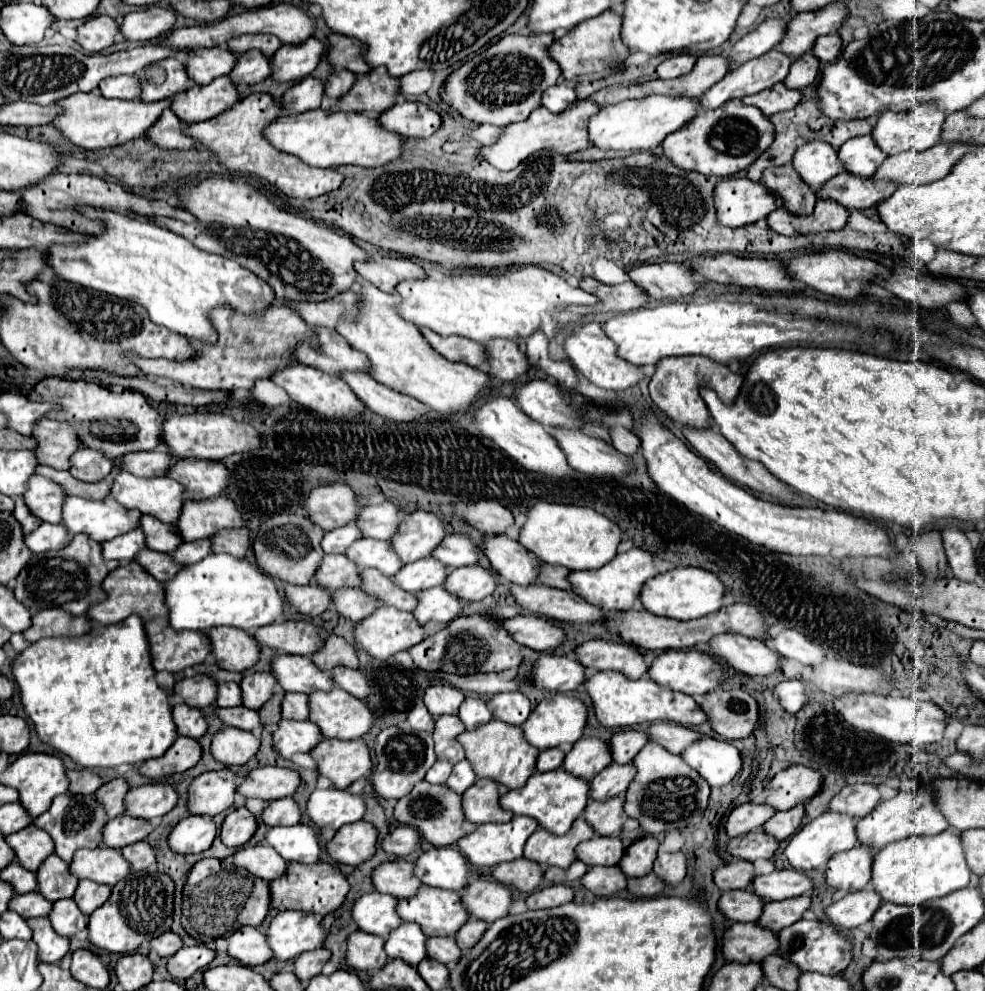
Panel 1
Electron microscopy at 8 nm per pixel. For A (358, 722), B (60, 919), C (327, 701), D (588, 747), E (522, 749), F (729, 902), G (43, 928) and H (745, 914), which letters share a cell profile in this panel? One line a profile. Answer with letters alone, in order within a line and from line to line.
A C
B
D
E
F H
G

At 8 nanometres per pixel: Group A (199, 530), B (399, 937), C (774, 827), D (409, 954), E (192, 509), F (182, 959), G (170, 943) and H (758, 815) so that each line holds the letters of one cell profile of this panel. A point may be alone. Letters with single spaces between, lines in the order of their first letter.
A E
B D
C
F
G
H

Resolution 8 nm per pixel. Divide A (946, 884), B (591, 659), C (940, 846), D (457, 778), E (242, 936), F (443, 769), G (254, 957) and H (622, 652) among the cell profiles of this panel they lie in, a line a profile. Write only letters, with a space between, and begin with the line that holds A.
A C
B H
D
E G
F

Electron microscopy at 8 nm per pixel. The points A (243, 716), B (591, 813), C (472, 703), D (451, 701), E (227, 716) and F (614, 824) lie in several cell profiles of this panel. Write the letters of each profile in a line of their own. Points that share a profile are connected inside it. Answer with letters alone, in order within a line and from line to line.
A E
B F
C
D

